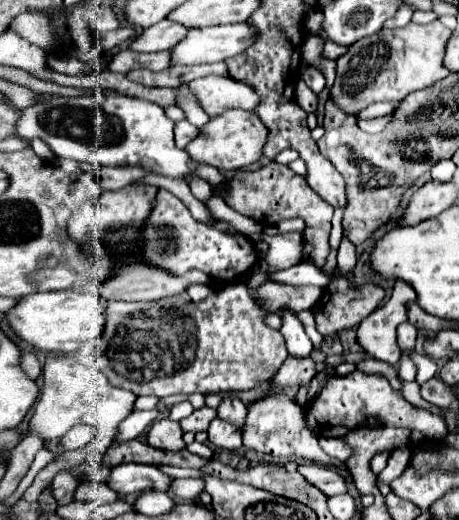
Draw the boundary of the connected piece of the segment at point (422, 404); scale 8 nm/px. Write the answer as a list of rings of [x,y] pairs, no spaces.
[[[402,381],[402,395],[412,405],[431,411],[434,414],[442,416],[442,412],[439,407],[427,402],[420,395],[420,387],[417,382],[405,382]]]

